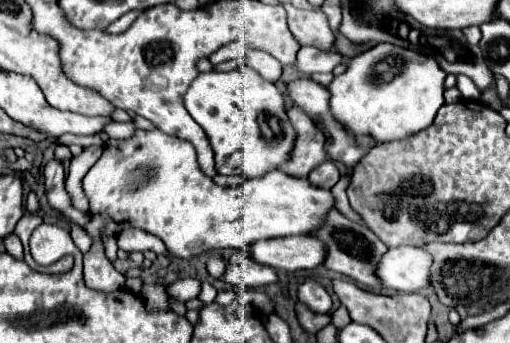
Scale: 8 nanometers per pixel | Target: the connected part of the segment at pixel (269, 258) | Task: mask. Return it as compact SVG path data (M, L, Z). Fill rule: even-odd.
M284 236L284 238L268 238L256 240L250 244L248 252L236 250L226 260L228 266L240 264L244 256L250 256L258 264L266 264L278 270L308 270L316 268L324 260L324 246L316 242L312 236Z

